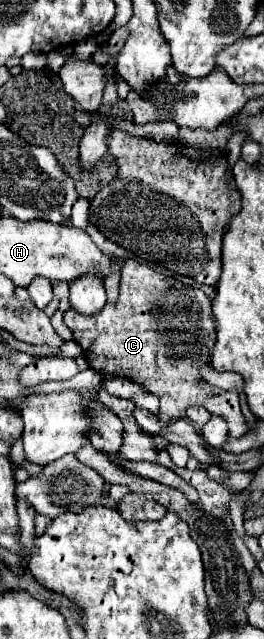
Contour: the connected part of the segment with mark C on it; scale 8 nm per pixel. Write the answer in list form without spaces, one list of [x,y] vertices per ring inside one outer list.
[[[126,260],[120,274],[120,298],[116,304],[106,304],[96,318],[84,318],[76,310],[64,314],[64,322],[82,346],[90,368],[104,378],[128,376],[128,380],[140,384],[154,396],[160,394],[158,400],[164,402],[164,414],[172,420],[184,418],[188,406],[204,406],[228,422],[232,438],[244,436],[248,424],[240,412],[238,392],[230,390],[212,396],[202,390],[200,368],[208,364],[210,348],[216,342],[210,298],[202,290],[166,278],[136,260]]]

